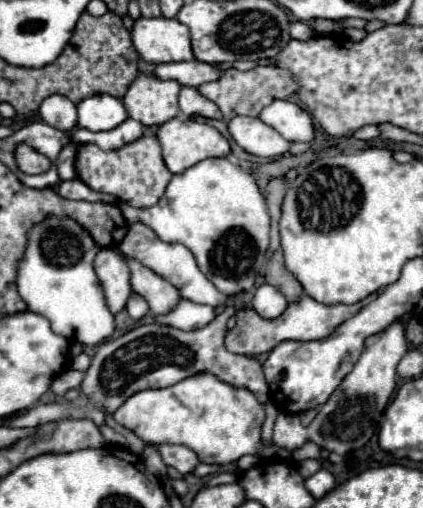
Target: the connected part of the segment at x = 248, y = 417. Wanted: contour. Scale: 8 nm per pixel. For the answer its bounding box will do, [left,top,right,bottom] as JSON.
[113,372,291,464]

